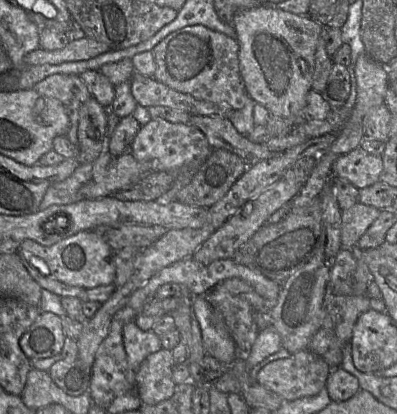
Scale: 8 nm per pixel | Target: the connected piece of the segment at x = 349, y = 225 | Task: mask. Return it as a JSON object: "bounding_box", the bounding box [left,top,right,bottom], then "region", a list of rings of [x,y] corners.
{"bounding_box":[341,203,381,248],"region":[[[356,203],[351,208],[342,211],[341,243],[342,248],[356,247],[359,239],[378,218],[381,210],[378,208]]]}

